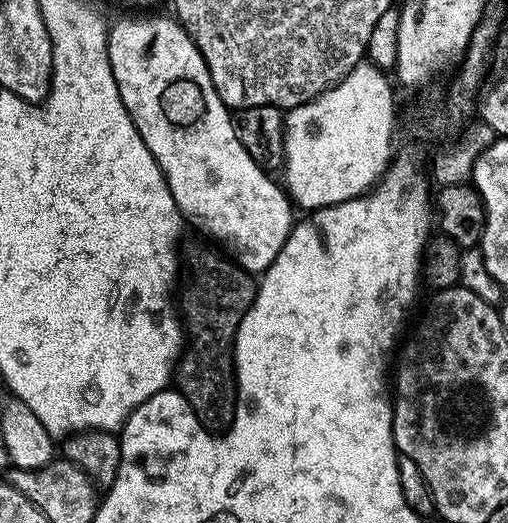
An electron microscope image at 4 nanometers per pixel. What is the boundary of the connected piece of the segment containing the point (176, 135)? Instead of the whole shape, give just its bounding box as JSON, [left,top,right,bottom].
[109,16,295,275]

